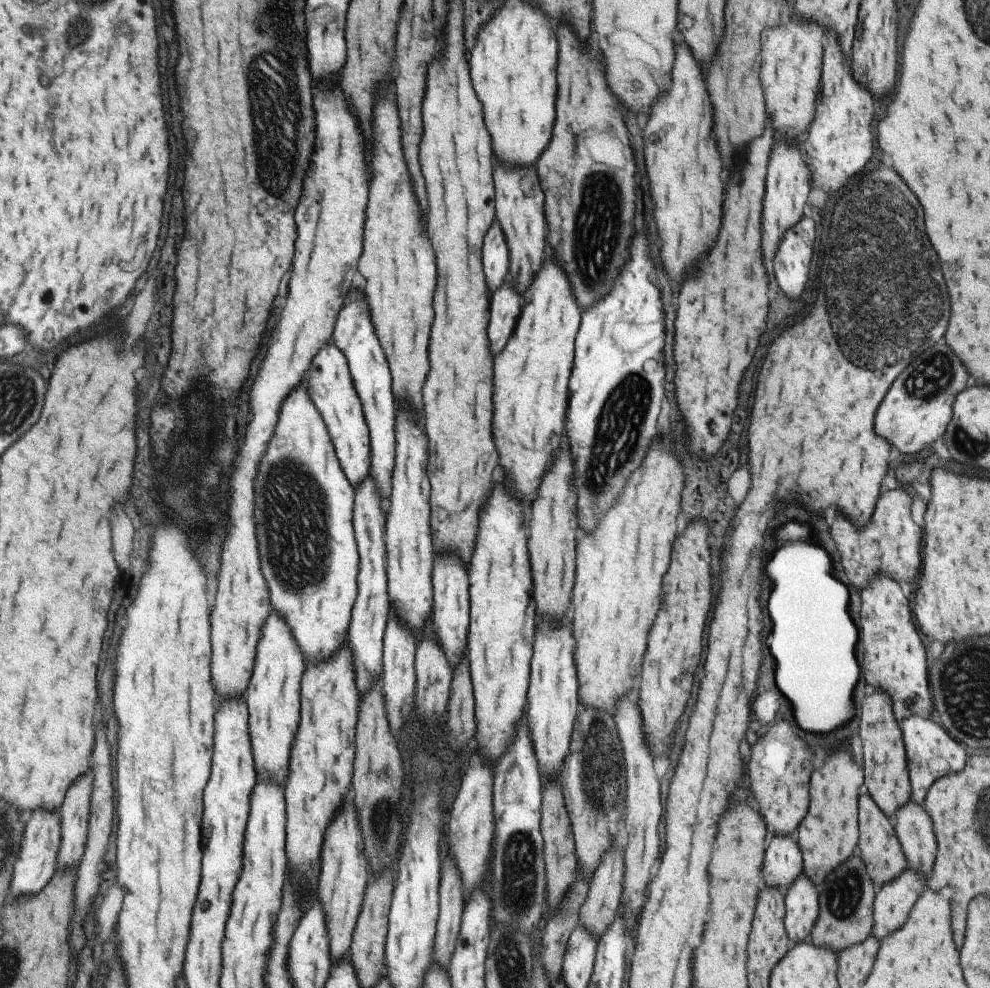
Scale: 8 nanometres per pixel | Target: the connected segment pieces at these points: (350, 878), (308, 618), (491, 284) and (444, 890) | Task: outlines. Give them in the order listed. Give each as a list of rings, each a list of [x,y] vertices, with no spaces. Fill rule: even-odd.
[[[348,797],[342,808],[336,812],[334,819],[325,830],[325,844],[321,844],[321,872],[318,874],[316,898],[325,915],[326,935],[330,962],[337,963],[348,956],[354,926],[361,910],[367,883],[368,864],[362,851],[360,829],[352,800]]]
[[[303,376],[301,384],[292,388],[279,405],[273,432],[253,478],[253,524],[261,574],[269,592],[271,608],[281,620],[285,620],[285,624],[289,624],[289,632],[299,646],[304,668],[305,664],[328,661],[344,644],[357,594],[359,562],[352,529],[354,490],[341,470],[325,423],[309,396],[306,380]]]
[[[491,224],[489,234],[485,234],[483,248],[481,248],[481,262],[483,262],[483,276],[485,276],[485,286],[489,292],[495,292],[505,274],[507,274],[507,246],[503,240],[501,230],[497,224]]]
[[[448,853],[441,861],[439,873],[438,917],[432,958],[437,967],[447,970],[460,929],[460,916],[464,904],[458,870],[454,867],[454,861]]]

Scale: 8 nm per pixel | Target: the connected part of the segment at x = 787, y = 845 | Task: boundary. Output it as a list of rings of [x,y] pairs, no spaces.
[[[789,838],[769,840],[761,868],[763,884],[784,893],[801,872],[802,856],[797,843]]]

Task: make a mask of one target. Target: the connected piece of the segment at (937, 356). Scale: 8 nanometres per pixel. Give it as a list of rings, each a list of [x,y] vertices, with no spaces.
[[[937,342],[909,364],[893,380],[873,419],[873,432],[895,446],[901,454],[909,456],[927,448],[939,440],[951,420],[951,404],[955,396],[965,388],[967,372],[961,362],[945,348],[945,342]]]

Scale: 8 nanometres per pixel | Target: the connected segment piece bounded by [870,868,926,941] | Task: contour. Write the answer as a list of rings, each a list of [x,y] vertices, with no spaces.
[[[905,868],[899,876],[877,888],[872,900],[870,934],[880,941],[901,928],[925,887],[925,877]]]

